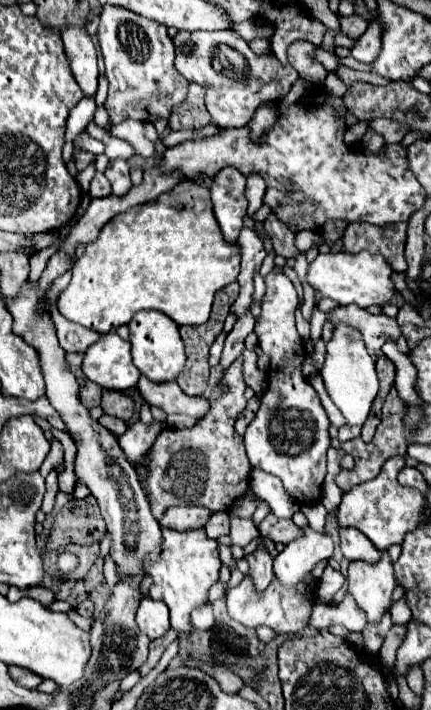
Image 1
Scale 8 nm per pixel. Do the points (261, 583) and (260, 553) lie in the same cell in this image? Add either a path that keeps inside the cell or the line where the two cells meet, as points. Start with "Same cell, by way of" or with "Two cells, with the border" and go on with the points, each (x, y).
Same cell, by way of (260, 568)

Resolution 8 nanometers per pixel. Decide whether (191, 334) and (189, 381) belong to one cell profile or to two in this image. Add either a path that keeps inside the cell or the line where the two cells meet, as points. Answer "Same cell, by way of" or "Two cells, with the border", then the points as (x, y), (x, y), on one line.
Same cell, by way of (201, 364)

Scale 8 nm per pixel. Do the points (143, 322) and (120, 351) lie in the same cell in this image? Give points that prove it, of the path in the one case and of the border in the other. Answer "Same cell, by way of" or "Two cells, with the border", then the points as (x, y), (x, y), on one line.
Two cells, with the border (130, 340), (133, 362), (134, 365), (136, 365), (136, 367), (140, 370), (141, 375)

